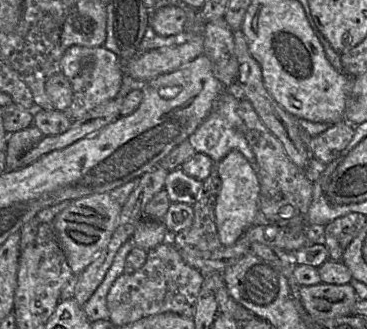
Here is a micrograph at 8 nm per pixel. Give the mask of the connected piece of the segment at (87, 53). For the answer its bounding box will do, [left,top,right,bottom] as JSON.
[61,45,124,120]

